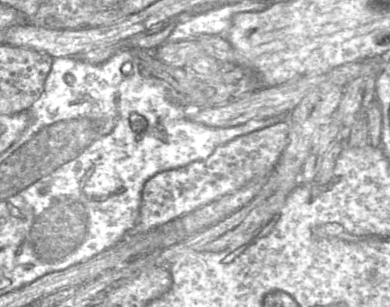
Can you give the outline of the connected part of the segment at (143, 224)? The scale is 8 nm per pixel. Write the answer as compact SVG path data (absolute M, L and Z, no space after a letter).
M286 120L217 147L206 159L184 167L162 171L148 179L142 189L139 219L130 233L146 233L233 193L252 180L268 177L286 147L289 123Z

